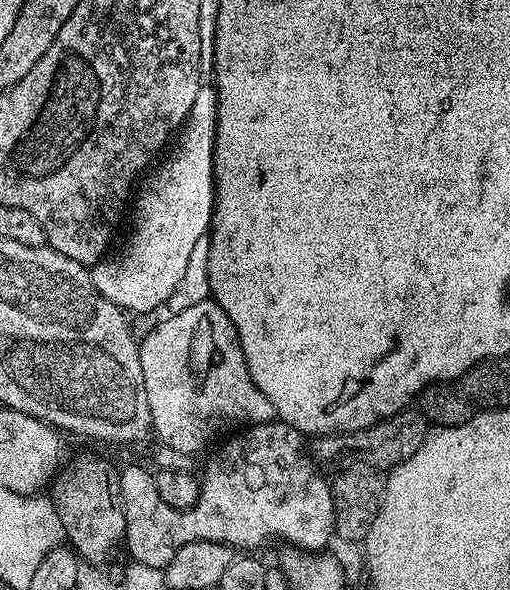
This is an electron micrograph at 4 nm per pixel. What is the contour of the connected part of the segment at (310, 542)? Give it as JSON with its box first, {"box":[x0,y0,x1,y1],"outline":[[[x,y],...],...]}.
{"box":[120,420,333,570],"outline":[[[277,420],[232,436],[213,452],[208,475],[200,478],[198,500],[188,510],[170,508],[158,496],[151,469],[128,466],[120,470],[120,495],[126,512],[124,546],[133,563],[163,570],[178,548],[198,540],[221,542],[240,552],[256,552],[271,538],[281,538],[289,547],[305,552],[323,551],[324,545],[333,541],[332,483],[324,479],[323,469],[306,449],[305,435]]]}

